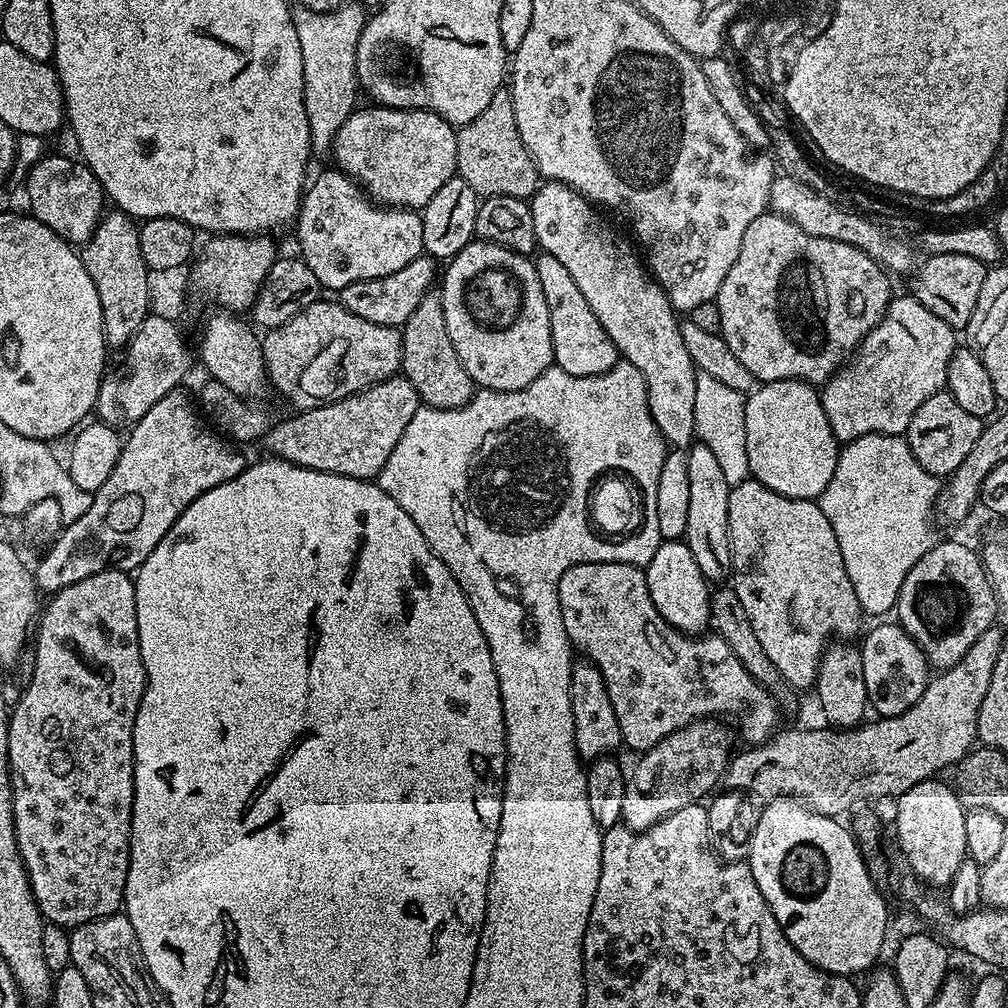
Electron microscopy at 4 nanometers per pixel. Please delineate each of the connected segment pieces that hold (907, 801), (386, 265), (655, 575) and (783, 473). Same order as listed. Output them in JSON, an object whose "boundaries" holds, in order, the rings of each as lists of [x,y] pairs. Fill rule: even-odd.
{"boundaries":[[[[940,778],[923,780],[918,786],[910,786],[895,801],[896,804],[896,840],[900,843],[900,850],[908,859],[911,875],[928,886],[940,884],[947,886],[958,874],[958,866],[966,859],[966,818],[964,803],[960,801],[957,789],[951,783],[943,784]]],[[[339,170],[331,171],[320,172],[313,180],[311,177],[310,183],[303,189],[300,210],[294,221],[296,240],[300,243],[299,255],[306,262],[306,266],[314,270],[314,278],[318,278],[321,289],[339,290],[350,286],[350,282],[373,280],[386,274],[394,274],[394,270],[402,270],[402,266],[414,262],[414,258],[422,255],[424,218],[419,211],[381,206],[369,199],[352,177]]],[[[665,539],[658,550],[654,550],[654,558],[650,558],[644,568],[644,581],[658,614],[662,614],[670,626],[689,634],[703,633],[709,627],[710,584],[702,570],[698,570],[698,562],[694,562],[694,554],[690,554],[690,546],[683,539]]],[[[769,380],[745,399],[746,454],[751,477],[784,497],[817,499],[833,477],[840,442],[830,430],[820,392],[804,380]]]]}

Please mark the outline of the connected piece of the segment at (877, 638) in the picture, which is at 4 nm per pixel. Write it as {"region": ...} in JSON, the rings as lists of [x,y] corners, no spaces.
{"region":[[[888,622],[877,623],[880,624],[877,628],[870,629],[864,644],[859,645],[868,703],[871,711],[876,711],[875,715],[880,718],[897,716],[914,706],[930,679],[930,665],[914,638],[910,638],[910,634],[906,634],[899,623],[884,623]]]}

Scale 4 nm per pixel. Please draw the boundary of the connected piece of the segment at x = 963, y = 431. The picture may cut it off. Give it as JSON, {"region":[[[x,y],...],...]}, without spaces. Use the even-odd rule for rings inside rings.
{"region":[[[947,390],[935,392],[918,410],[914,410],[914,418],[910,418],[910,426],[906,433],[906,439],[914,458],[918,460],[918,466],[937,478],[947,478],[951,476],[958,466],[962,466],[962,461],[966,459],[966,454],[970,454],[970,449],[974,442],[978,442],[978,434],[982,434],[985,421],[981,417],[969,414],[962,410],[958,402]]]}

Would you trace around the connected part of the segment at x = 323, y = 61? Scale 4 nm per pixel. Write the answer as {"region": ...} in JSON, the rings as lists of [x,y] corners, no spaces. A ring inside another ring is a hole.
{"region":[[[345,2],[333,12],[315,12],[299,6],[292,8],[294,30],[298,30],[298,46],[302,46],[306,122],[310,122],[310,146],[312,156],[316,158],[327,157],[331,153],[334,138],[338,130],[342,130],[342,122],[350,118],[358,104],[356,51],[366,26],[366,12],[359,3],[356,4]]]}

